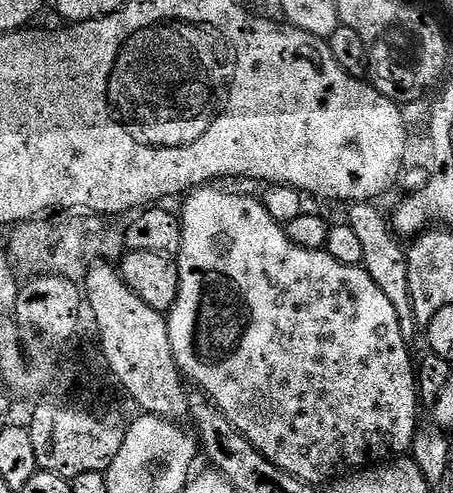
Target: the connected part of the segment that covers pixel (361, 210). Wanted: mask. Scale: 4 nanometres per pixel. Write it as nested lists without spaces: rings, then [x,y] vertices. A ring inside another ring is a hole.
[[[372,202],[355,203],[348,208],[347,224],[359,237],[359,246],[363,248],[363,266],[365,272],[383,289],[383,294],[391,305],[395,305],[395,313],[401,322],[401,332],[406,337],[412,336],[415,330],[413,321],[413,306],[411,305],[411,291],[409,289],[409,257],[406,248],[401,248],[402,240],[395,234],[390,220],[381,216],[381,211]]]

